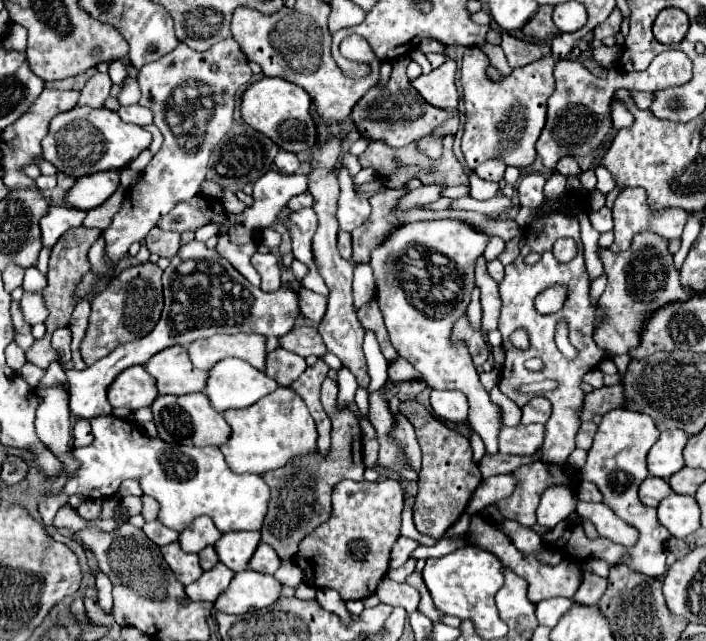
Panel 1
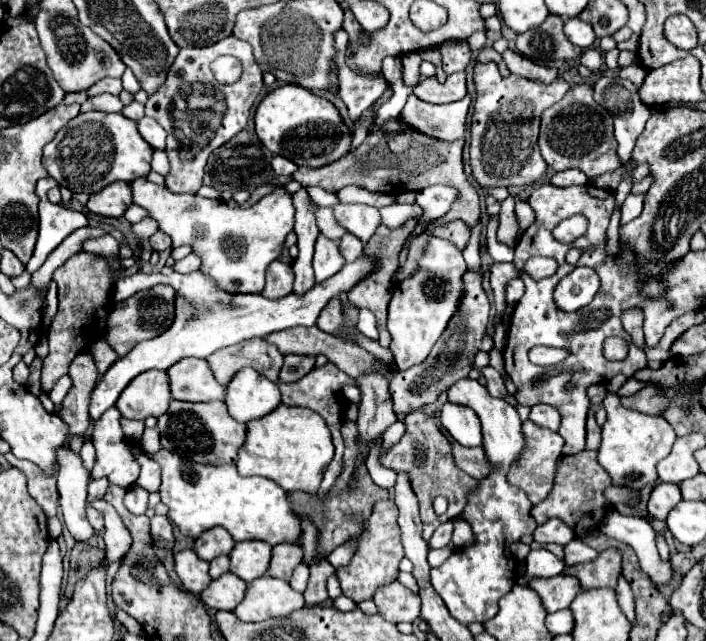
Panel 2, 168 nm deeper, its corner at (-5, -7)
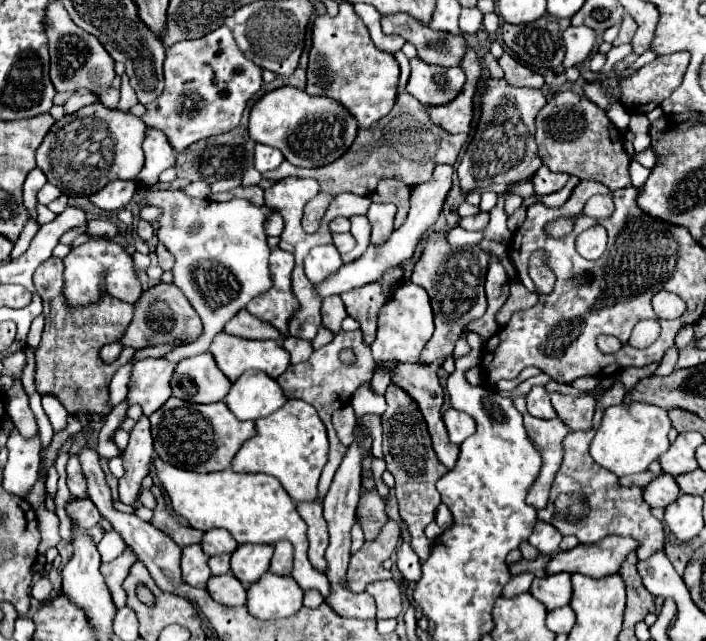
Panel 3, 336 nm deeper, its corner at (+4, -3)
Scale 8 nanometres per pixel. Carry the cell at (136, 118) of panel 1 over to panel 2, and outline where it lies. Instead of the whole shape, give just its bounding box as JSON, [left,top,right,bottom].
[138,116,166,150]

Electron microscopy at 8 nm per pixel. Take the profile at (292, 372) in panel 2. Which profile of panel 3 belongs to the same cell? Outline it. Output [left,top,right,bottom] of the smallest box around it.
[281,336,313,364]

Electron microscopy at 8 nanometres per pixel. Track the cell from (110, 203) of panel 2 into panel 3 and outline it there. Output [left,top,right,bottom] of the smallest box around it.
[89,180,137,212]

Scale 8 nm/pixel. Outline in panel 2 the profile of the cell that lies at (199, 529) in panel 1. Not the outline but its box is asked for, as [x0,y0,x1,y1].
[194,528,234,560]

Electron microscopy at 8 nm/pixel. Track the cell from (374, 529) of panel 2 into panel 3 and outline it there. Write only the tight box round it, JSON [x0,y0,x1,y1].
[345,518,399,592]

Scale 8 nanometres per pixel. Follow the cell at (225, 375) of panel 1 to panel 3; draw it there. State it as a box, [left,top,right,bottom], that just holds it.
[225,370,287,420]

